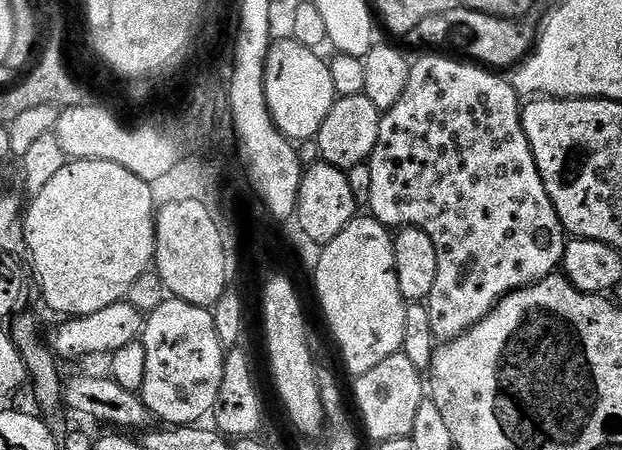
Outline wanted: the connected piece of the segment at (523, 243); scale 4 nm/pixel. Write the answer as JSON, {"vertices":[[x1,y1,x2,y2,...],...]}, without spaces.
{"vertices":[[444,53,421,55,424,56,412,63,410,81,406,81,406,93,402,93,396,104,380,116,378,145,374,145,372,158,367,162,370,169,370,201,366,207,367,210,372,210,369,211,371,218,377,219,385,227,417,227,422,229,422,233,426,233,426,237,430,237,430,241,434,241,434,253,438,253,438,277,434,277,434,289,430,289,426,306,435,338,447,341,457,339,459,335,478,325,478,321,485,319,511,291,528,287,553,274,564,262,566,232,538,173,538,165,534,161,534,153,522,125,522,99,512,88,511,82,505,76,504,79,500,76,503,74,485,69,472,61,461,61]]}

